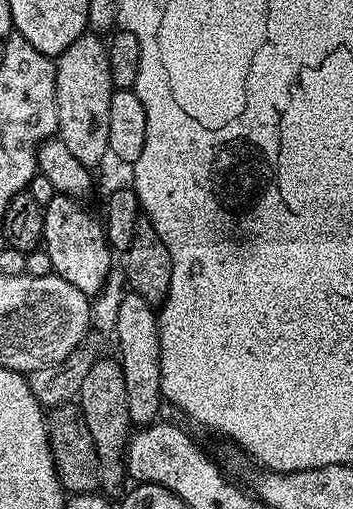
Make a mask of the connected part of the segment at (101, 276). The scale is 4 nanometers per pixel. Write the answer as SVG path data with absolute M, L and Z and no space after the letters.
M56 193L43 208L41 243L49 253L52 272L69 281L69 285L81 289L81 293L94 297L105 285L111 273L113 251L108 244L107 233L103 230L100 220L96 216L94 219L83 206L80 200L73 199L70 195Z

